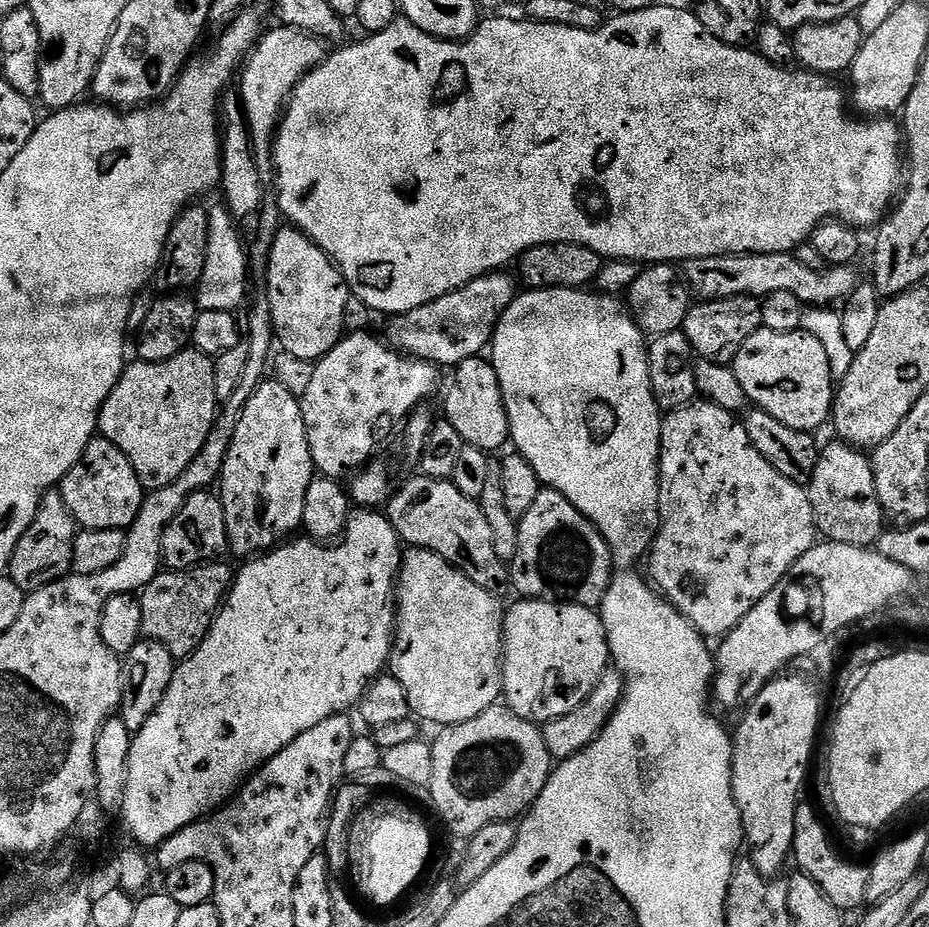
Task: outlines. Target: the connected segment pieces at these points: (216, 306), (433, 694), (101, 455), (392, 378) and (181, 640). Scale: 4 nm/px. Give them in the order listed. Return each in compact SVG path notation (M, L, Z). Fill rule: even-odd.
M222 204L211 205L207 220L206 259L202 278L194 289L194 299L201 311L222 310L233 312L239 309L246 294L246 278L248 279L248 254L242 248L235 217Z
M409 547L403 553L400 576L396 579L397 622L392 637L390 674L402 682L413 717L429 720L435 726L461 724L478 718L478 714L501 699L506 608L500 605L500 599L497 593L482 590L482 586L470 582L466 574L430 550Z
M94 438L86 446L82 458L65 474L58 490L66 502L66 510L84 530L126 530L138 518L138 510L142 506L146 489L138 482L138 474L134 474L134 466L114 446L114 442L103 438Z
M371 331L348 332L325 354L315 361L310 386L303 396L299 397L302 410L302 422L306 426L306 442L310 446L310 458L313 469L321 477L343 481L357 470L365 467L377 455L376 447L380 439L425 403L427 396L436 392L440 384L441 369L425 360L416 360L397 352L383 339L371 336Z
M209 562L198 568L161 570L139 593L144 636L162 642L174 657L193 656L200 649L200 643L212 625L212 617L220 611L232 586L233 569L220 563L224 562Z

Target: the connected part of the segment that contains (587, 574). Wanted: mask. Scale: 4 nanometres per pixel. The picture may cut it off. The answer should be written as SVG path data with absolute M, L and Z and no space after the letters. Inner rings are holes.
M541 487L530 510L518 521L518 554L510 561L510 584L530 600L563 598L599 609L614 575L612 552L602 534L562 494Z

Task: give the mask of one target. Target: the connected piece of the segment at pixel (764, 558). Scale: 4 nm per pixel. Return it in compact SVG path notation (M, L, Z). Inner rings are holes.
M693 402L663 417L660 425L660 528L656 531L656 537L653 538L652 547L646 557L649 572L647 575L660 595L669 604L673 604L701 636L723 638L732 632L734 626L738 626L738 622L742 622L742 618L746 618L746 614L750 614L750 610L754 610L754 606L758 606L758 602L766 598L766 594L770 594L770 590L774 590L778 582L784 580L794 562L798 562L798 558L802 558L802 554L806 554L817 543L814 510L810 510L807 487L790 482L790 478L778 474L778 470L774 470L774 466L770 466L770 462L766 462L766 458L758 454L746 434L743 423L733 413L707 402Z

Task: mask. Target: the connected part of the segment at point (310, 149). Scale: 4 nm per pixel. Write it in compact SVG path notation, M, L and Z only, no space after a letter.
M653 6L653 7L650 7L650 8L643 8L643 9L642 9L642 10L638 10L638 11L637 11L637 12L621 12L621 13L619 13L619 14L616 14L616 15L613 15L613 17L614 17L614 18L613 18L613 20L608 20L608 19L605 19L605 20L604 20L604 21L603 21L603 23L601 23L601 25L600 25L600 27L598 27L598 28L591 28L591 29L590 29L590 30L582 30L582 29L581 29L581 28L571 28L571 27L570 27L570 26L558 26L558 25L557 25L557 24L537 24L537 23L535 23L535 22L533 22L533 21L531 21L531 20L529 20L529 19L527 19L527 18L521 18L521 20L488 20L488 19L485 19L485 20L484 20L484 21L483 21L483 22L481 22L481 23L479 23L479 24L477 24L477 25L476 25L476 30L475 30L475 32L473 32L473 33L472 33L472 35L471 35L471 36L468 36L468 37L466 37L466 39L464 39L464 40L462 40L462 41L459 41L459 42L457 42L457 41L455 41L455 40L439 40L439 39L438 39L438 38L434 38L434 37L433 37L433 36L428 36L428 35L426 35L426 33L424 33L424 32L423 32L423 31L422 31L422 30L418 30L418 26L414 26L414 25L413 25L413 24L412 24L412 23L410 23L410 22L409 22L409 20L405 20L405 19L403 19L403 18L397 18L397 20L395 20L395 21L394 21L394 23L392 23L392 24L391 24L391 25L390 25L390 26L386 26L386 30L382 30L382 31L381 31L381 32L373 32L373 33L371 33L371 35L369 35L369 36L368 36L368 37L367 37L367 38L364 38L364 39L368 39L368 40L364 40L364 41L362 41L362 42L361 42L361 44L352 44L352 45L350 45L350 46L349 46L349 48L340 48L340 49L338 49L338 50L337 50L337 52L336 52L336 53L334 53L334 54L333 54L333 56L332 56L332 53L331 53L331 54L328 54L328 55L325 55L325 57L324 57L324 61L322 61L322 62L321 62L321 63L320 63L320 65L319 65L319 66L317 66L317 68L313 68L313 69L312 69L312 71L310 71L310 72L308 72L308 73L306 73L306 74L305 74L305 76L304 76L304 77L302 77L302 78L301 78L301 80L300 80L300 81L299 81L299 82L298 82L298 86L297 86L297 87L296 87L296 89L295 89L295 90L294 90L294 91L292 91L292 95L291 95L291 96L289 96L289 98L288 98L288 102L287 102L287 105L286 105L286 107L285 107L285 109L284 109L284 114L283 114L283 117L282 117L282 119L281 119L281 121L280 121L280 127L279 127L279 128L277 128L277 129L276 129L276 134L275 134L275 137L274 137L274 143L273 143L273 145L272 145L272 163L273 163L273 165L274 165L274 173L275 173L275 172L276 172L276 197L274 197L274 200L275 200L275 203L276 203L276 204L277 204L277 205L278 205L278 211L279 211L279 213L280 213L280 215L281 215L281 217L283 217L283 219L284 219L284 220L285 220L285 221L287 221L287 223L288 223L288 224L289 224L289 225L292 225L292 226L295 226L295 227L297 227L297 228L299 228L299 229L300 229L300 231L302 231L302 232L305 232L305 234L306 234L306 235L308 235L308 237L310 237L310 238L311 238L311 239L312 239L312 240L313 240L313 242L314 242L314 243L315 243L315 244L317 244L317 245L318 245L318 246L319 246L319 247L320 247L320 249L321 249L321 250L322 250L322 251L323 251L323 252L325 252L325 254L326 254L326 255L328 255L328 257L330 257L330 259L332 259L332 261L333 261L333 262L335 262L335 264L336 264L336 266L337 266L337 268L339 268L339 269L340 269L340 275L341 275L341 276L343 276L343 278L344 278L344 282L345 282L345 284L347 284L347 286L348 286L348 290L349 290L349 293L351 293L351 295L354 295L354 296L357 296L357 298L358 298L358 299L359 299L359 300L361 300L361 301L362 301L362 302L366 302L366 306L367 306L367 307L368 307L368 308L370 308L370 309L372 309L372 311L373 311L373 313L376 313L376 314L380 314L380 312L385 312L385 314L386 314L386 316L385 316L385 317L388 317L388 318L391 318L391 317L394 317L394 316L401 316L401 314L402 314L402 313L404 313L404 312L409 312L409 311L410 311L410 310L414 310L414 309L415 309L415 308L417 308L417 307L418 307L418 306L426 306L426 302L434 302L434 298L442 298L442 294L446 294L446 293L447 293L447 292L453 292L453 291L454 291L454 290L458 290L458 289L459 289L459 288L461 288L461 287L462 287L462 286L466 286L466 285L467 285L467 284L469 284L469 283L470 283L470 282L474 282L474 281L475 281L475 280L477 280L477 279L478 279L478 278L479 278L479 276L487 276L487 275L488 275L488 273L490 273L490 272L494 272L494 271L497 271L497 270L504 270L504 269L507 269L507 268L508 268L508 267L509 267L509 266L508 266L508 265L507 265L507 264L508 264L508 263L510 263L510 262L511 262L511 260L516 260L516 261L519 261L519 260L520 260L520 259L521 259L521 257L523 257L523 255L524 255L524 253L525 253L525 252L528 252L528 251L529 251L529 250L530 250L530 249L532 249L532 248L537 248L537 247L538 247L538 246L542 246L542 245L543 245L543 244L581 244L581 245L582 245L582 246L586 246L586 247L587 247L587 248L589 248L589 249L590 249L590 250L594 250L594 251L595 251L595 252L596 252L596 253L597 253L597 254L599 254L599 255L600 255L600 256L601 256L601 258L607 258L607 259L608 259L608 260L635 260L635 261L637 261L637 262L639 262L639 263L640 263L640 264L641 264L641 265L644 265L644 266L647 266L647 265L649 265L649 264L667 264L667 263L669 263L669 262L683 262L683 261L686 261L686 260L693 260L693 259L694 259L694 258L710 258L710 257L711 257L711 256L737 256L737 255L738 255L738 254L778 254L778 253L779 253L779 252L787 252L787 253L789 253L789 254L792 254L792 253L795 253L795 250L796 250L796 248L797 248L797 247L798 247L798 246L799 246L799 244L802 244L802 243L805 243L805 241L807 241L807 240L808 240L808 239L809 239L809 237L811 237L811 234L812 234L812 232L813 232L813 230L814 230L814 229L815 229L815 228L816 228L816 227L818 227L818 225L820 225L820 223L822 223L822 221L824 221L824 220L843 220L843 221L844 221L844 223L845 223L845 224L850 224L850 225L852 225L852 227L853 227L853 228L855 228L855 229L857 229L857 230L865 230L865 229L864 229L864 228L868 228L868 227L870 227L870 228L869 228L869 229L871 229L871 228L872 228L872 227L873 227L873 226L876 226L876 225L879 225L879 223L880 223L880 221L881 221L881 220L883 220L883 219L884 219L884 217L885 217L885 216L887 216L887 215L888 215L888 213L889 213L889 211L890 211L890 209L891 209L891 208L892 208L892 207L893 207L893 204L894 204L894 201L895 201L895 200L896 200L896 199L897 199L897 196L898 196L898 193L899 193L899 192L900 192L900 191L901 191L901 188L902 188L902 128L901 128L901 132L900 132L900 128L899 128L899 126L898 126L898 125L896 125L896 124L895 124L895 122L894 122L894 121L892 121L892 120L895 120L895 119L892 119L892 118L857 118L857 117L856 117L856 116L855 116L855 115L853 115L853 113L852 113L852 112L851 112L851 111L850 111L850 108L849 108L849 105L848 105L848 104L847 104L847 103L846 103L846 92L845 92L845 89L844 89L844 92L843 92L843 90L842 90L842 89L840 89L840 88L839 88L839 86L838 86L838 85L836 85L836 83L837 83L837 81L836 81L836 80L835 80L835 79L832 79L832 78L829 78L829 77L827 77L827 76L819 76L819 75L818 75L818 73L817 73L817 72L810 72L810 71L807 71L807 70L795 70L795 71L796 71L796 72L791 72L791 71L792 71L792 70L793 70L793 69L792 69L792 68L791 68L791 67L788 67L788 66L781 66L781 65L778 65L778 64L771 64L771 63L770 63L770 61L769 61L769 60L767 60L767 59L766 59L766 58L762 58L762 57L761 57L761 56L760 56L760 53L759 53L759 52L757 52L757 51L755 51L755 50L753 50L753 49L752 49L752 48L751 48L751 47L748 47L748 46L745 46L745 47L743 47L743 48L735 48L735 47L734 47L734 46L730 46L730 45L729 45L729 44L724 44L724 43L722 43L722 41L721 41L721 40L719 40L719 39L718 39L718 38L714 38L714 37L713 37L713 36L711 36L711 35L710 35L710 34L709 34L709 32L707 32L707 31L706 31L706 29L705 29L705 28L704 28L704 27L703 27L703 26L702 26L702 22L698 22L698 18L697 18L697 17L696 17L696 13L695 13L695 11L692 11L692 10L689 10L689 9L688 9L688 12L687 12L687 10L686 10L686 9L684 9L684 8L659 8L659 6Z

